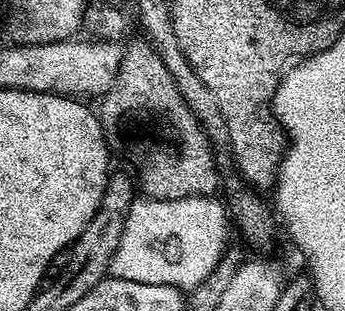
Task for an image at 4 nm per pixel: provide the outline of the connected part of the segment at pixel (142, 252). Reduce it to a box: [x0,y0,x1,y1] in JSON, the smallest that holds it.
[109,196,231,291]

